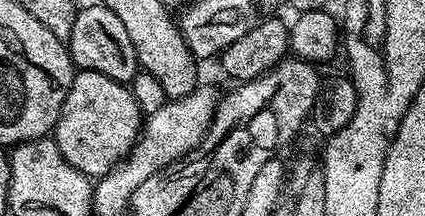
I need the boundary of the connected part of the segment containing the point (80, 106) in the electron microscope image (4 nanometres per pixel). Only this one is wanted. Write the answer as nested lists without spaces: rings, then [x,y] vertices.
[[[78,70],[75,73],[62,111],[54,125],[52,137],[64,152],[64,160],[92,180],[97,180],[114,169],[137,142],[144,125],[136,100],[130,95],[129,85],[112,80],[100,72]]]

